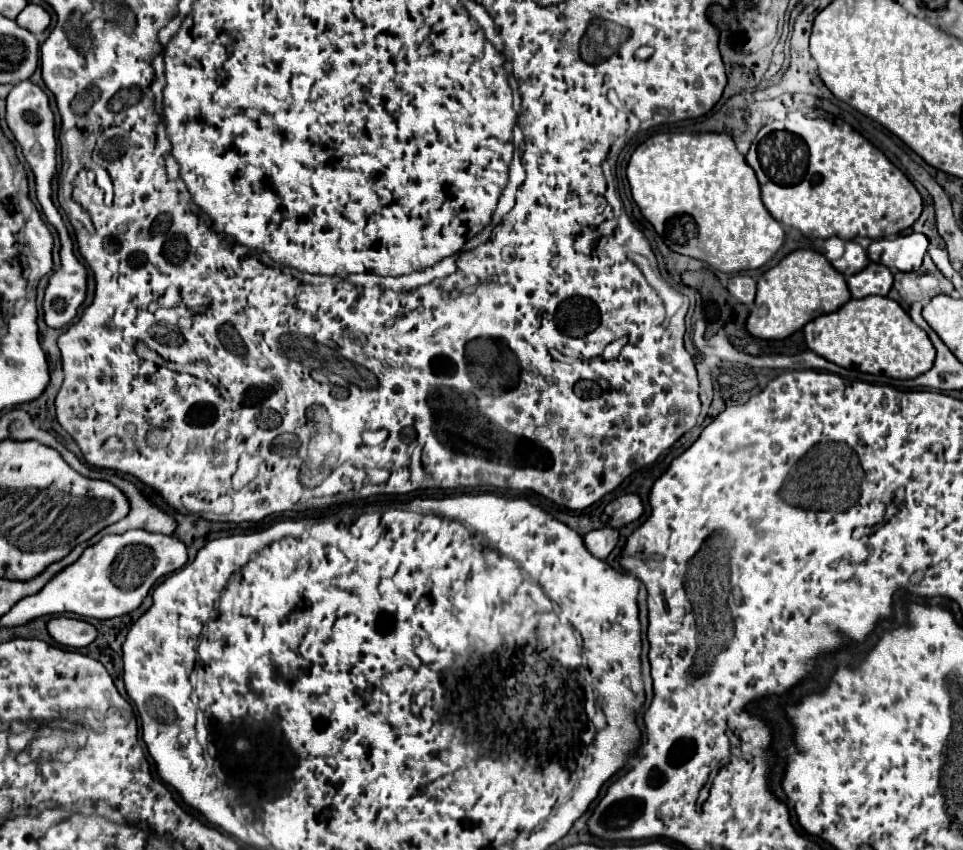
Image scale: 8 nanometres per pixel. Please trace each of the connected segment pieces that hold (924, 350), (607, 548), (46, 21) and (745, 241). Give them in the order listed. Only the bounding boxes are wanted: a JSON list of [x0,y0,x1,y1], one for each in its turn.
[[804,296,934,378],[584,528,618,560],[16,4,50,34],[626,134,784,272]]

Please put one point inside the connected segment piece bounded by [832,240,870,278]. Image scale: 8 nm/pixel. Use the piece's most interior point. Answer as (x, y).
(854, 259)

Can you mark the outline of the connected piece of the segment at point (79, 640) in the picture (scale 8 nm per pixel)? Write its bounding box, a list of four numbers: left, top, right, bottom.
[48,616,96,648]

